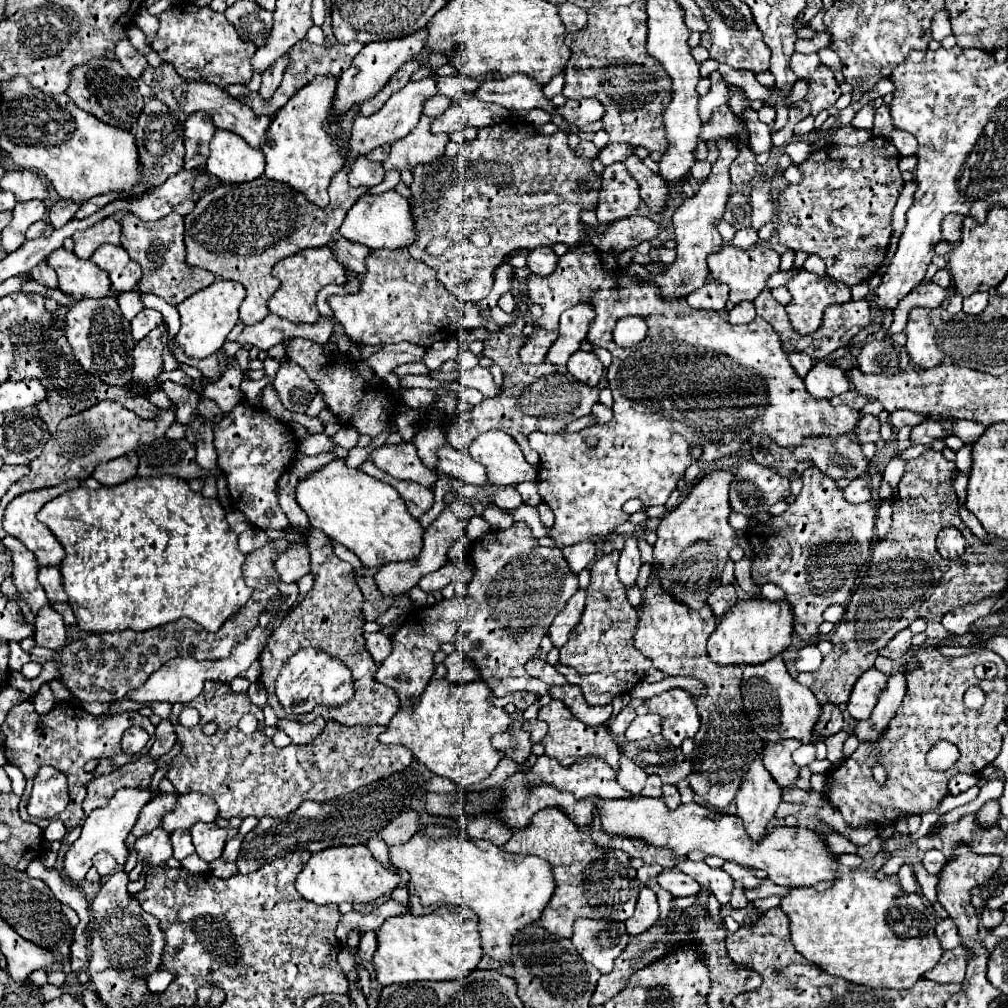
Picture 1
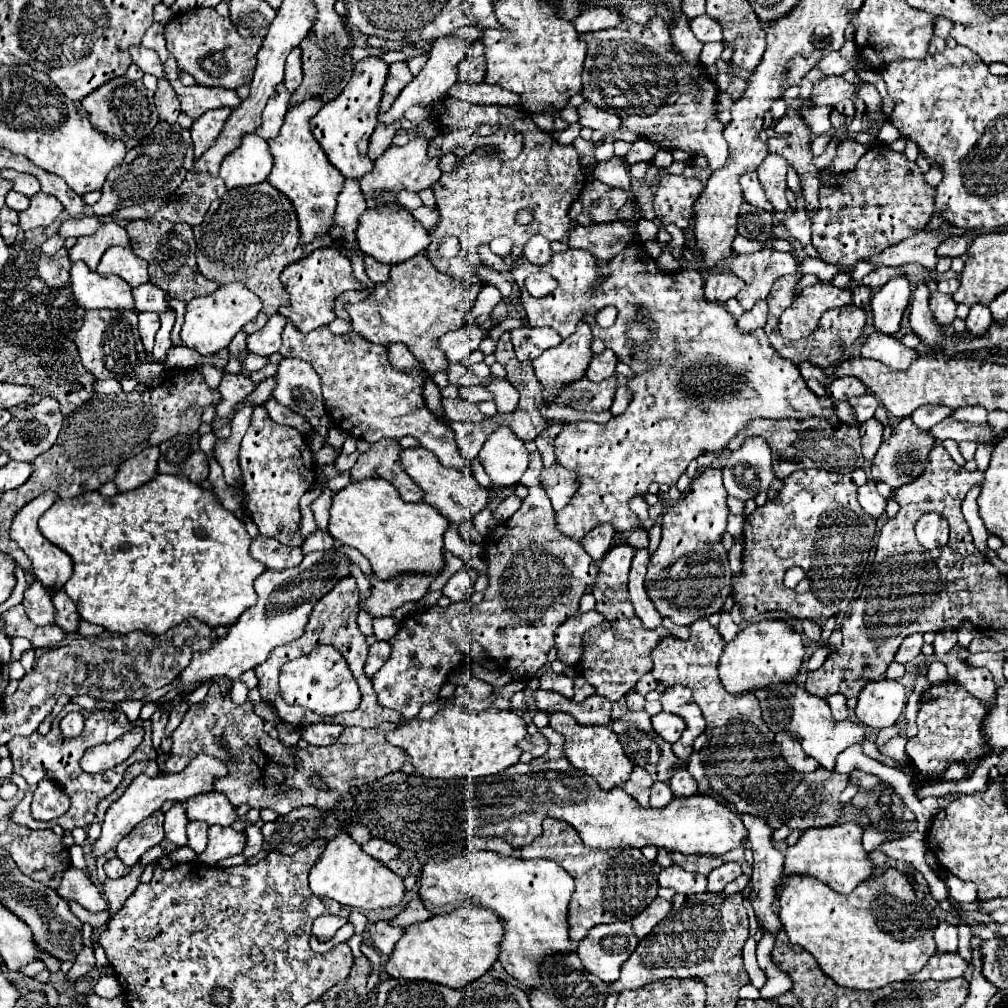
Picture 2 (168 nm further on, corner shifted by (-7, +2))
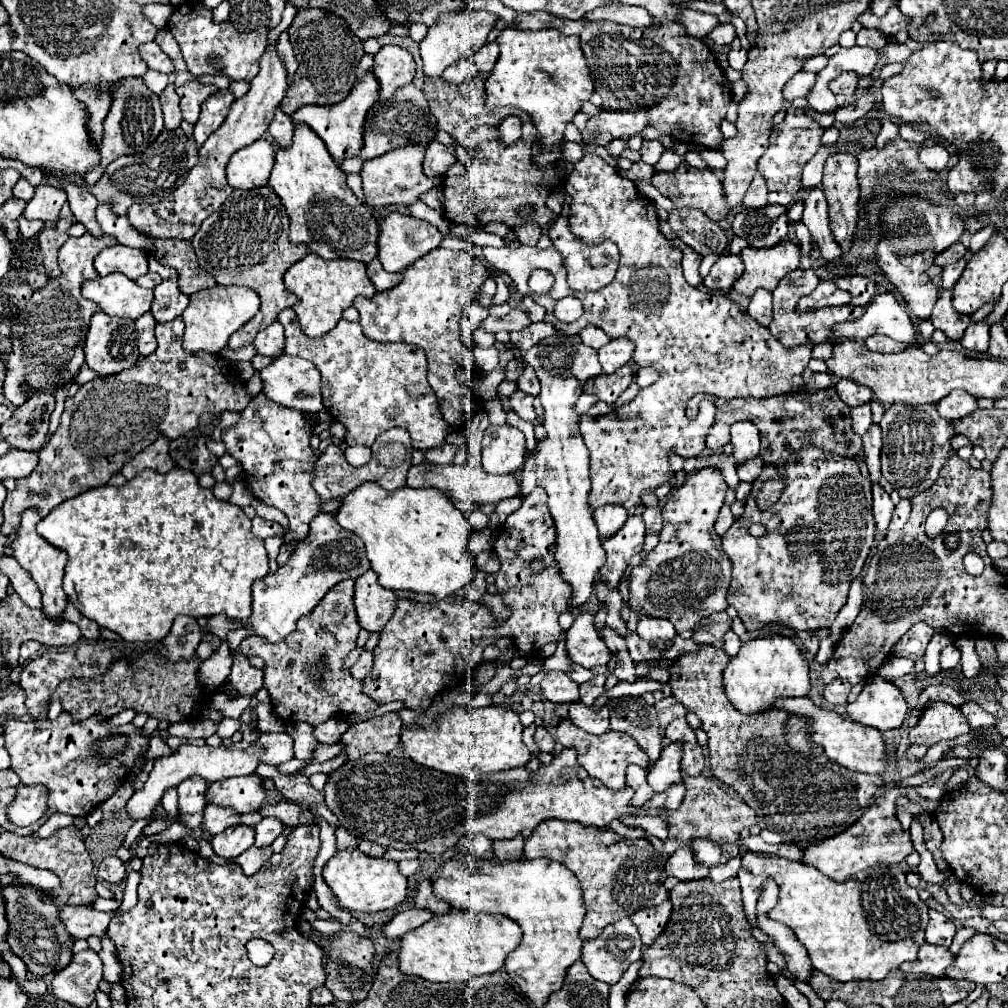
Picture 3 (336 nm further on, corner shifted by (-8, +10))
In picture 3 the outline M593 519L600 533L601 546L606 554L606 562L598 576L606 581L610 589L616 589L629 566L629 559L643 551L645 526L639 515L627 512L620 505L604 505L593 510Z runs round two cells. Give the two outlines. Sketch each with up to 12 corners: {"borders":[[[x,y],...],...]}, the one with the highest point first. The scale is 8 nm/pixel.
{"borders":[[[620,505],[593,510],[600,536],[617,533],[630,516]],[[633,513],[600,536],[606,562],[598,576],[616,589],[629,559],[643,551],[645,526]]]}

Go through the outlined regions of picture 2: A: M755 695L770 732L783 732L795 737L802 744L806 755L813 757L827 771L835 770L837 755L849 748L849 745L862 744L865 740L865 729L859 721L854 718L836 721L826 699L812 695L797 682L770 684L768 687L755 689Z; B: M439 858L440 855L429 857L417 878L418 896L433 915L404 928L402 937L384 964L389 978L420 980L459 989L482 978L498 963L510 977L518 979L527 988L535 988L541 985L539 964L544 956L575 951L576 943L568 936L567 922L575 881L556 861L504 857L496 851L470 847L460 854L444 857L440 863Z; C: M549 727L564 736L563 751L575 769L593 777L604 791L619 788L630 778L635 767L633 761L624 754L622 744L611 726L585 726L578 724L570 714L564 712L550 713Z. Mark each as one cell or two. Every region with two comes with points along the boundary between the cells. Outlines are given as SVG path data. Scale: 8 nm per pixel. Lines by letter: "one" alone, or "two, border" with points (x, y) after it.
A: one
B: two, border (433, 914), (449, 912), (467, 904), (493, 910), (504, 931), (497, 962)
C: one

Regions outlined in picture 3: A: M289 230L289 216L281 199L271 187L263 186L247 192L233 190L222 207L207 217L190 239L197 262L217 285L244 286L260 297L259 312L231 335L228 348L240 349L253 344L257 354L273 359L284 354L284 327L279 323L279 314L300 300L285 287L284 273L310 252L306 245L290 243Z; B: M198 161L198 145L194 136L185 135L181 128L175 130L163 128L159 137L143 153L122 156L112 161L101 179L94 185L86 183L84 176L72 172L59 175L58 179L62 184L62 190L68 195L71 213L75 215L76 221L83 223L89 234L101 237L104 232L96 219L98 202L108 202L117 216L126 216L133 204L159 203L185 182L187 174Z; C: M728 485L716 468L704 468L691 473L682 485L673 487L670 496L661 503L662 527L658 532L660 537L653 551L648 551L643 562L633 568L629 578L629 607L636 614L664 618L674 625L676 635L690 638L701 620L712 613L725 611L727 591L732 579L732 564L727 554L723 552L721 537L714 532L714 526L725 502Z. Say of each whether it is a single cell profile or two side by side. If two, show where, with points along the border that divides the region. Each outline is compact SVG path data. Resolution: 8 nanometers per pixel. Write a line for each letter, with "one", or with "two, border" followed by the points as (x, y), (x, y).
A: two, border (277, 320), (263, 328), (254, 337), (253, 343)
B: two, border (60, 175), (69, 182), (86, 188), (98, 201)
C: one

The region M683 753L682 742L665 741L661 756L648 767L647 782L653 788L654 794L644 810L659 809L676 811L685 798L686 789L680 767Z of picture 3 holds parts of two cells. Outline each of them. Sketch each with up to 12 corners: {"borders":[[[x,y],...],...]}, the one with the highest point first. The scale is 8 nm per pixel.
{"borders":[[[665,741],[661,756],[648,767],[654,794],[684,784],[682,742]],[[684,784],[672,785],[642,805],[644,810],[676,811],[685,798]]]}

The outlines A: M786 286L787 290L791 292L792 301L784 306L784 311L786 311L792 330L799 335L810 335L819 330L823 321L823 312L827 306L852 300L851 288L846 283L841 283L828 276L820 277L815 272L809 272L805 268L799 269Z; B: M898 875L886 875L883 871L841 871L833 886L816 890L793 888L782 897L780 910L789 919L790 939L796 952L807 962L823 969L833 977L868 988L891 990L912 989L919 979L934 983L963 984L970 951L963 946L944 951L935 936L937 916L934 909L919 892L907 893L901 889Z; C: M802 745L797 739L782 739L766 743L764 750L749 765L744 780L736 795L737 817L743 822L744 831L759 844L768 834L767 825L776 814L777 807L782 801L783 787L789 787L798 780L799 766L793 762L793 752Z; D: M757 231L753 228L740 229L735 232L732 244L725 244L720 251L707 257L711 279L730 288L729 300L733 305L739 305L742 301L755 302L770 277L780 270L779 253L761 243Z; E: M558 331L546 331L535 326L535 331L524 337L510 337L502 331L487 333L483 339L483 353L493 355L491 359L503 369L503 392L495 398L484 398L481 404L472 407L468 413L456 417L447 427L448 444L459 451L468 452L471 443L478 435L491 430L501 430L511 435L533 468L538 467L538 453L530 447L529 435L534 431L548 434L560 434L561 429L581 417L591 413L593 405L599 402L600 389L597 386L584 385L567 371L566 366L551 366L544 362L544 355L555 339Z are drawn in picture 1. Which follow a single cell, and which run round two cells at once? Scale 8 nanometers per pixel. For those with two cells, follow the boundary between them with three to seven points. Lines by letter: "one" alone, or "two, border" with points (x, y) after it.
A: one
B: two, border (944, 951), (934, 965), (922, 977)
C: two, border (761, 753), (762, 765), (780, 788)
D: two, border (760, 243), (758, 242), (746, 249), (738, 248), (731, 244)
E: two, border (526, 337), (517, 351), (520, 360), (526, 363), (544, 362)

